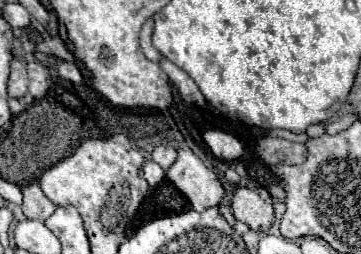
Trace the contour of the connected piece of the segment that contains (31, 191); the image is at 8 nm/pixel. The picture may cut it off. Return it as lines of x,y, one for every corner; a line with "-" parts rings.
36,182
28,184
26,188
22,188
22,194
24,194
22,212
24,212
26,218
46,220
56,210
56,206
44,196
44,192
40,190
40,186

